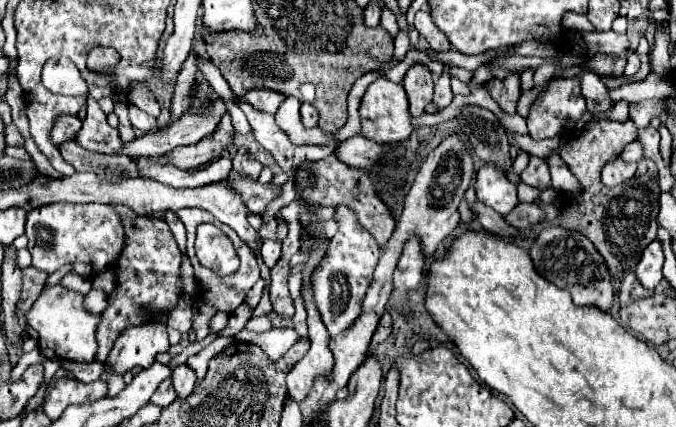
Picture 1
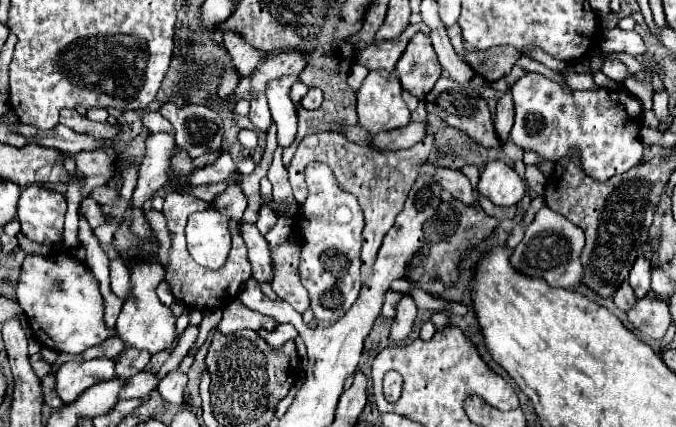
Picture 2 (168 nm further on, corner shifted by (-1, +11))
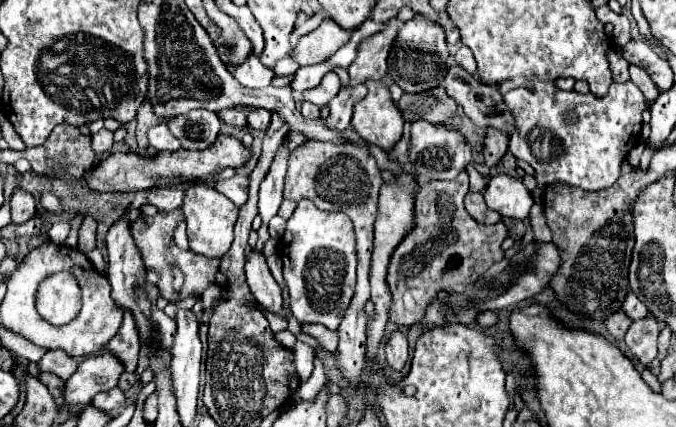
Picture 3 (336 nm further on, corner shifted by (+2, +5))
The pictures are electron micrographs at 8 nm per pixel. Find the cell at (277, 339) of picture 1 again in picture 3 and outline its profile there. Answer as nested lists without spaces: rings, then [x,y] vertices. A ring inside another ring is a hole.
[[[296,342],[294,348],[292,348],[292,352],[294,352],[294,363],[297,374],[302,382],[306,382],[310,378],[310,374],[312,374],[314,350],[310,346],[302,344],[302,342]]]

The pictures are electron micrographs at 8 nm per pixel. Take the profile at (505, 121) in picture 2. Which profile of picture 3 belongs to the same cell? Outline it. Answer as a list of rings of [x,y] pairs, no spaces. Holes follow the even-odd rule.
[[[486,130],[484,158],[490,168],[500,162],[500,158],[506,154],[506,150],[508,150],[508,134],[500,134],[500,130]]]

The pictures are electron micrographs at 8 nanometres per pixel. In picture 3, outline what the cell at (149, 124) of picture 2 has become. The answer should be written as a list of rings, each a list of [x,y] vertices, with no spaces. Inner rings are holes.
[[[164,122],[158,124],[158,126],[152,126],[148,130],[148,140],[150,140],[150,146],[154,146],[156,150],[170,150],[170,152],[174,152],[174,150],[180,148],[178,138],[174,138],[170,134],[170,130],[168,130],[168,126]]]

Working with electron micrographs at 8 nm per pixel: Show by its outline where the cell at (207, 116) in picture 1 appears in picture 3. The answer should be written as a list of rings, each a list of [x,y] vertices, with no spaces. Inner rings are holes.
[[[326,18],[316,30],[300,36],[298,44],[290,52],[290,58],[298,66],[310,66],[314,62],[324,62],[334,52],[338,52],[338,48],[342,48],[352,38],[352,34],[354,30],[344,30],[342,26],[336,26],[332,18]]]

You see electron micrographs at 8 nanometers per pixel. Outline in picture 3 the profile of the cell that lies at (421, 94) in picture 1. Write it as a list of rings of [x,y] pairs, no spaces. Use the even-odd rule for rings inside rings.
[[[414,16],[400,28],[396,36],[392,52],[388,56],[388,76],[408,94],[432,90],[444,80],[448,58],[450,58],[450,52],[446,48],[446,38],[442,28],[422,16]]]

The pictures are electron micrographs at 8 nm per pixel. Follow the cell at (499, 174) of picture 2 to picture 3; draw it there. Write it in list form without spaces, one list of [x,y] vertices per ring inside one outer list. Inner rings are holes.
[[[494,174],[488,180],[484,202],[488,208],[502,214],[502,218],[510,220],[526,220],[534,204],[532,194],[522,184],[522,180],[508,174]]]

